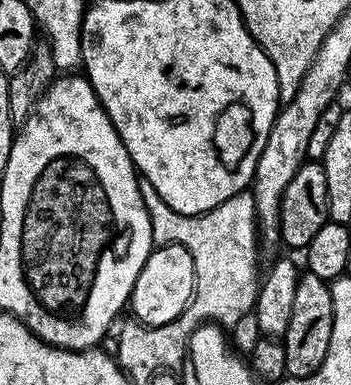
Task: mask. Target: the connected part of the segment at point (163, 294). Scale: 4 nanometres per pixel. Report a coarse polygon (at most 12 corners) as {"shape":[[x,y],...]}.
{"shape":[[152,250],[129,309],[142,326],[181,315],[195,291],[192,254]]}

